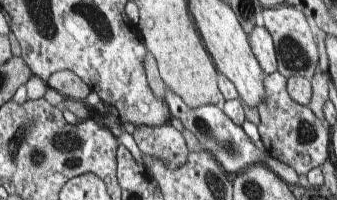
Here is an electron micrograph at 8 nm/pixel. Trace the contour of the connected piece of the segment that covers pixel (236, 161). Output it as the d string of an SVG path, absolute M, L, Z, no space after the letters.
M165 92L167 107L172 117L180 119L185 129L188 129L200 143L200 146L207 150L227 172L230 177L242 172L247 166L257 162L265 162L265 152L259 151L247 139L241 126L235 125L220 109L220 105L207 104L198 108L190 108L183 99L175 92Z

